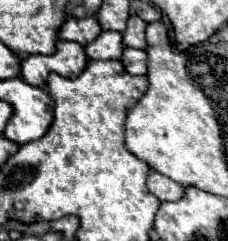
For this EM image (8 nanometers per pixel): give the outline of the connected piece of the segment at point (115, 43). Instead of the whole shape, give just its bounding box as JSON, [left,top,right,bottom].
[85,31,121,59]

